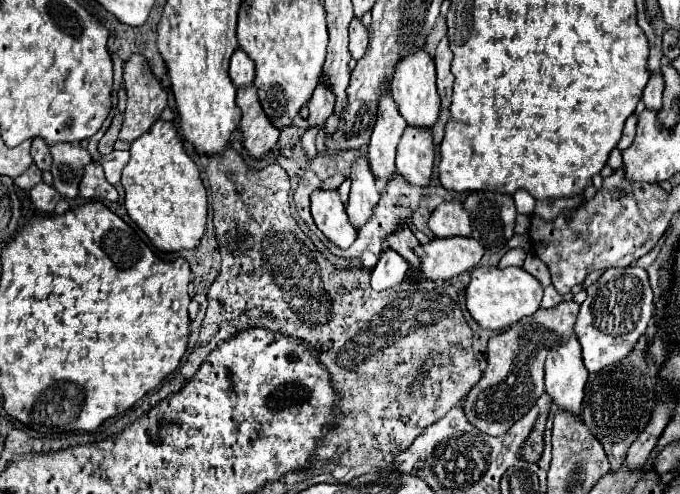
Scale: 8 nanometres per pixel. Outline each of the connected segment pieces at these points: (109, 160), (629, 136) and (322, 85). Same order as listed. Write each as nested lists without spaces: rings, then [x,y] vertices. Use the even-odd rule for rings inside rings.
[[[112,151],[110,155],[102,157],[102,167],[108,183],[116,185],[120,181],[120,171],[126,167],[126,163],[128,163],[128,151]]]
[[[630,115],[624,123],[624,129],[622,129],[622,139],[618,143],[618,149],[624,151],[632,141],[634,141],[634,135],[636,135],[636,115]]]
[[[320,77],[320,83],[318,83],[318,87],[314,89],[312,99],[310,99],[310,103],[308,103],[308,109],[310,109],[308,123],[310,123],[310,127],[314,127],[314,125],[324,127],[326,117],[332,115],[332,111],[334,111],[334,103],[336,103],[336,97],[334,97],[332,89],[326,85],[324,77]]]

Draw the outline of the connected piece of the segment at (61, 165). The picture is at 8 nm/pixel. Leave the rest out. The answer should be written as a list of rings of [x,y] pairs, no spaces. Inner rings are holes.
[[[56,143],[50,147],[52,153],[52,187],[66,199],[78,195],[78,185],[84,173],[84,167],[92,161],[88,151],[80,143]]]

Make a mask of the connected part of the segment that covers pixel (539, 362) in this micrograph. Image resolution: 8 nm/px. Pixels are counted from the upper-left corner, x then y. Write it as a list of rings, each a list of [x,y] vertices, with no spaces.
[[[562,301],[552,309],[538,309],[530,317],[522,317],[518,323],[514,323],[510,329],[490,337],[486,361],[488,367],[484,369],[482,379],[470,389],[470,393],[464,399],[464,413],[468,423],[472,423],[476,429],[480,429],[486,435],[502,435],[506,433],[514,421],[524,417],[528,409],[536,403],[536,399],[544,393],[544,361],[552,347],[552,343],[562,343],[566,337],[574,335],[574,321],[578,315],[580,305],[576,301]]]

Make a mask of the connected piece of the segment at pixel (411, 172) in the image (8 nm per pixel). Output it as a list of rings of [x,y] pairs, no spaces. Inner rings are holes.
[[[406,125],[402,139],[396,149],[396,169],[404,175],[406,181],[418,187],[430,185],[434,165],[434,145],[432,145],[432,129]]]

